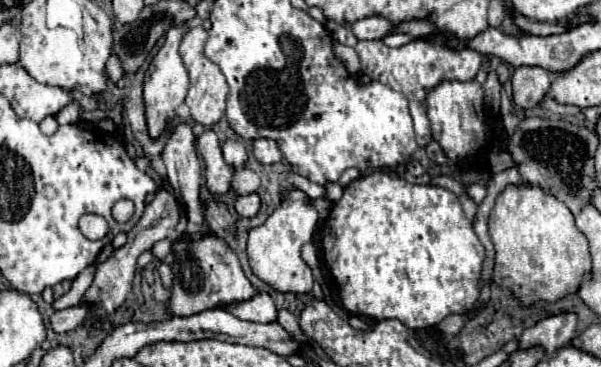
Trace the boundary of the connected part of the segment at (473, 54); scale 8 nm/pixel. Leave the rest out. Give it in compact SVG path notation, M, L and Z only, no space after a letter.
M416 38L400 48L388 48L382 40L370 40L370 42L358 42L356 52L362 62L362 72L370 76L372 80L378 80L392 90L404 94L408 98L408 108L410 116L414 122L414 132L416 132L416 142L418 146L428 146L432 142L432 130L430 130L430 120L424 110L424 100L428 92L438 86L444 80L474 80L478 74L478 68L482 64L482 56L476 50L462 50L454 52L448 50L440 44L432 44L424 38Z

